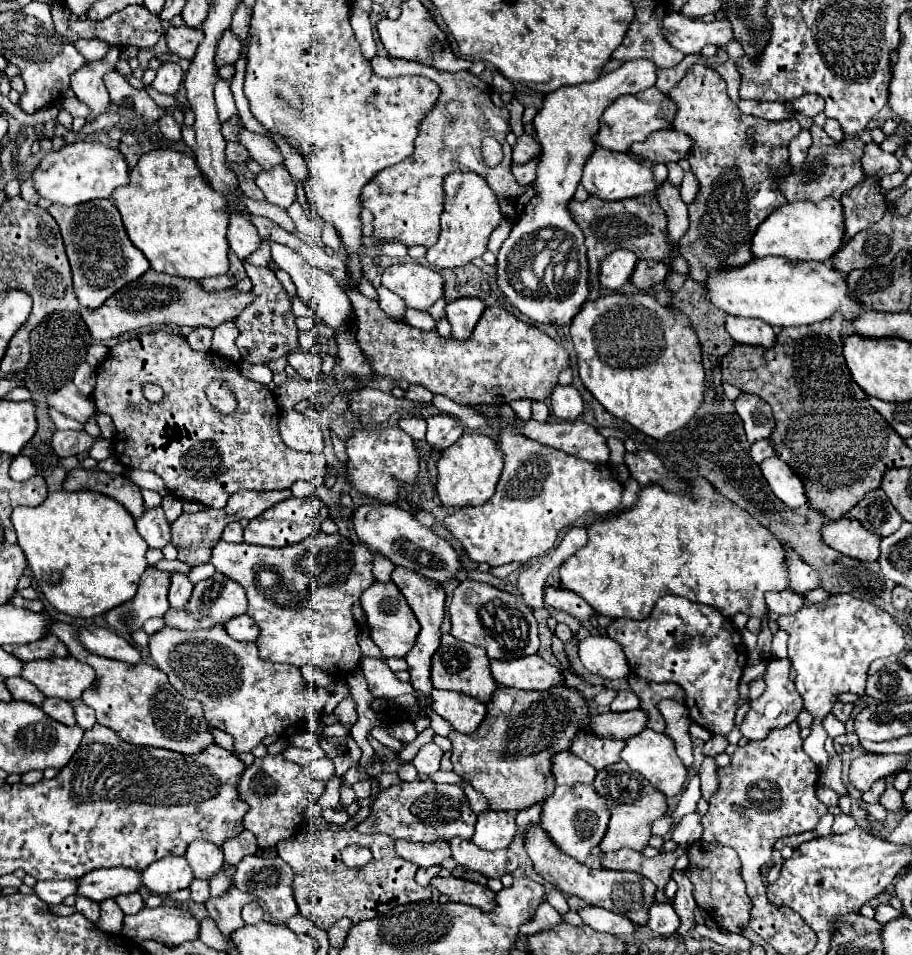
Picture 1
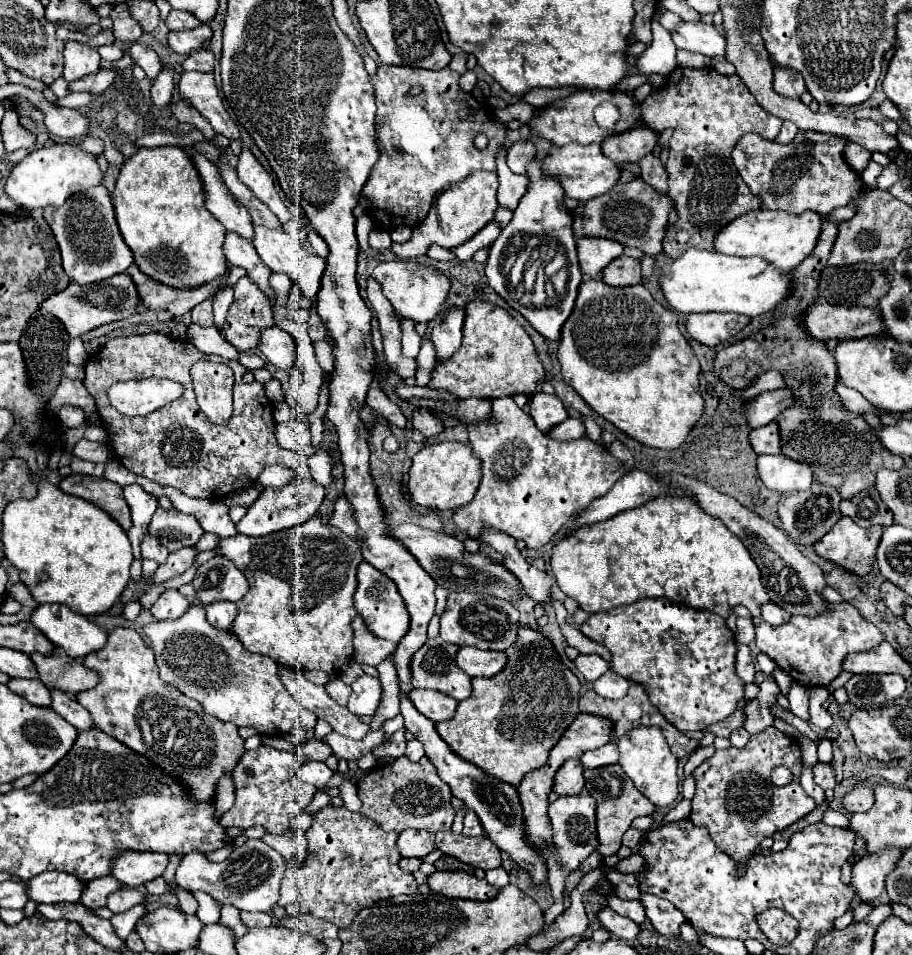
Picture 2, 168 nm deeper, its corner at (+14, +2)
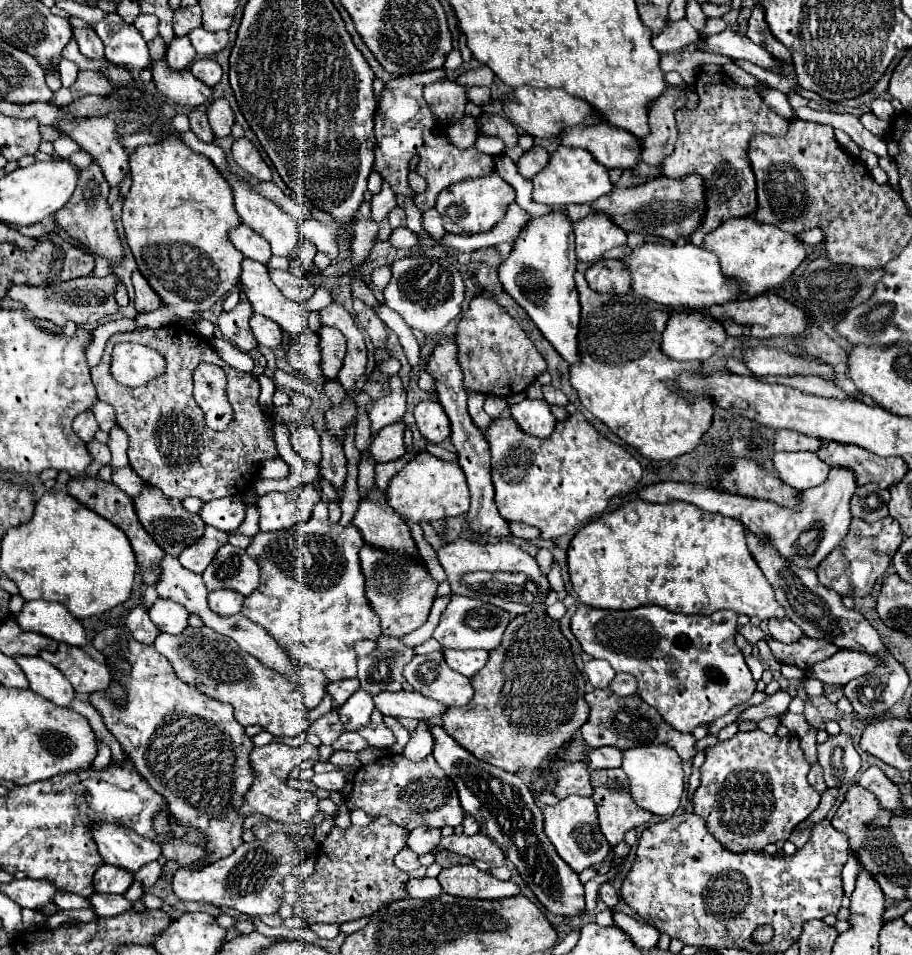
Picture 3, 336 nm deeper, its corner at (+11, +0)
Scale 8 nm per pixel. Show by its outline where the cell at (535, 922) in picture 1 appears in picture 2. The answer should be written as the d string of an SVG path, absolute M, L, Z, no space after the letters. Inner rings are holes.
M583 792L579 796L559 796L555 802L549 804L549 822L553 830L553 838L547 852L548 882L551 886L551 893L555 898L555 904L545 910L545 924L549 926L563 910L563 888L565 880L571 872L575 872L583 860L597 850L597 832L595 832L595 800Z

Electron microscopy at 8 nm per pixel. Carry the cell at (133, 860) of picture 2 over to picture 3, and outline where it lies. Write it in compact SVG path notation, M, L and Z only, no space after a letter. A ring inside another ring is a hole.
M100 824L94 826L94 840L100 856L106 864L124 868L130 874L136 874L150 862L156 862L162 856L162 846L158 842L140 838L124 826Z

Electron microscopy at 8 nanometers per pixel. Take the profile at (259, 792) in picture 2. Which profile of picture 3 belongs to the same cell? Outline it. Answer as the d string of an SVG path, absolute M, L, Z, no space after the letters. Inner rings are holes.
M270 742L268 746L262 748L254 748L250 752L250 766L254 772L254 784L250 786L250 790L244 796L244 804L240 806L238 814L250 816L250 814L262 814L274 822L282 822L282 824L300 824L300 822L308 822L316 812L318 812L318 796L314 792L304 792L304 790L294 790L290 788L286 782L286 778L290 776L290 772L300 766L302 762L312 762L316 764L320 760L318 748L304 742L298 748L290 748L284 744L276 744Z

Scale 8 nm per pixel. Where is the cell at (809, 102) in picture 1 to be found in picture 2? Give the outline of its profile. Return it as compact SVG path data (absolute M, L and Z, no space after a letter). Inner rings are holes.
M773 66L773 88L775 92L779 92L781 96L787 98L799 98L807 88L803 82L801 72L797 72L795 68L785 68L785 66Z

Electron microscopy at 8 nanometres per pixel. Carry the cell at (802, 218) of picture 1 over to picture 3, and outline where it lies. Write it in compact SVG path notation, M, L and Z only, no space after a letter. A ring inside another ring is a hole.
M748 216L724 222L724 226L718 226L708 234L708 238L704 238L702 246L720 258L722 272L736 278L750 296L786 282L808 256L806 244L800 240L800 236L784 232L774 224L762 224Z

